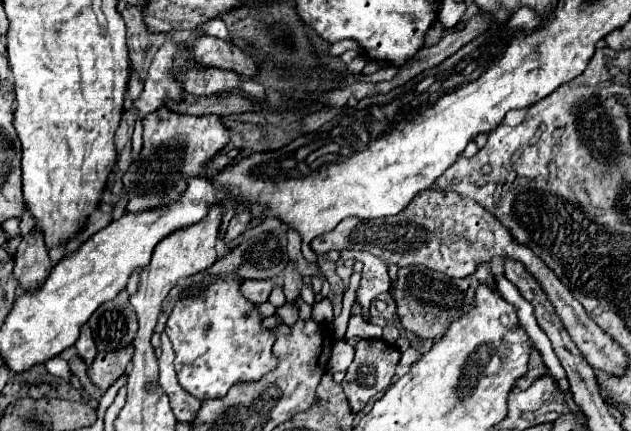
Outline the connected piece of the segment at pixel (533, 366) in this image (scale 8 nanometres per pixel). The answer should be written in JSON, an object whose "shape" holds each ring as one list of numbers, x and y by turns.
{"shape":[[533,350,533,352,531,352,531,360,529,360,529,372,527,372,523,378,517,380,517,388,519,388,519,390,525,390,525,388,529,388,531,382,535,382,537,378,541,378,541,376,545,376,545,374,547,374,547,366,543,364,541,354,539,354,537,350]]}

